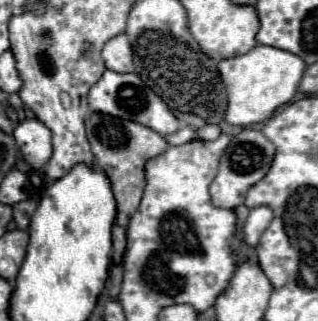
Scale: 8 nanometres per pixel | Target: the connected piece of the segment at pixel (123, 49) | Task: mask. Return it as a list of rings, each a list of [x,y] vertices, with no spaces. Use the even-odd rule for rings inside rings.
[[[125,34],[111,38],[103,46],[103,62],[105,68],[113,72],[121,72],[121,74],[133,72],[133,52],[129,48],[129,40],[125,40]]]

